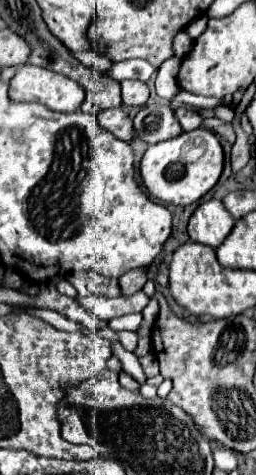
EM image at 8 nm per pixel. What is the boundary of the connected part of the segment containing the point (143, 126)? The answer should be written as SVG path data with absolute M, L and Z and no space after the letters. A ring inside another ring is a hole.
M169 104L143 106L137 112L133 124L135 124L135 134L149 144L169 140L183 132L175 114L173 114L173 108Z

